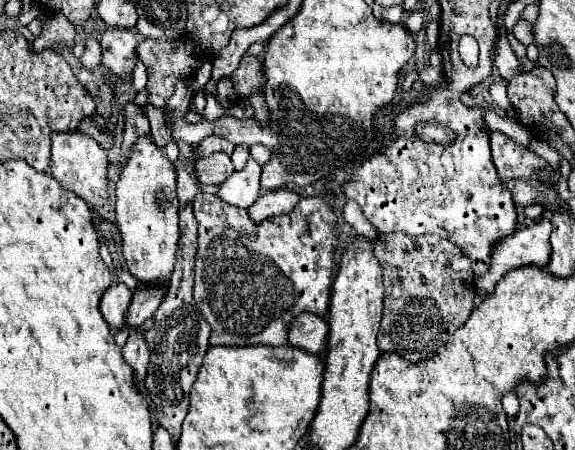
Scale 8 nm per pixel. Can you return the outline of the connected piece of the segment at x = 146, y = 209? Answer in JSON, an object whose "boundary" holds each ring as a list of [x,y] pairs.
{"boundary":[[[151,134],[137,138],[129,150],[129,162],[121,168],[117,180],[117,226],[123,238],[123,256],[129,272],[139,282],[167,282],[175,264],[179,240],[179,202],[177,202],[175,166],[153,142]]]}

